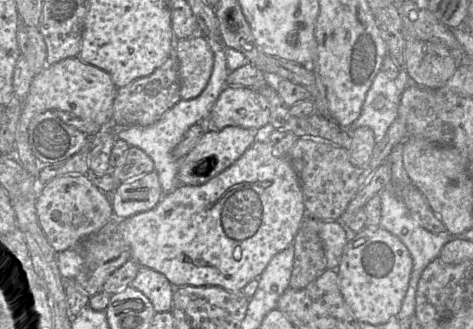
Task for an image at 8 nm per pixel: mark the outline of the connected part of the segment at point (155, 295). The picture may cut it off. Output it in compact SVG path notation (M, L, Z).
M145 266L140 267L130 286L149 299L156 313L171 312L173 309L172 296L175 287L160 272Z

